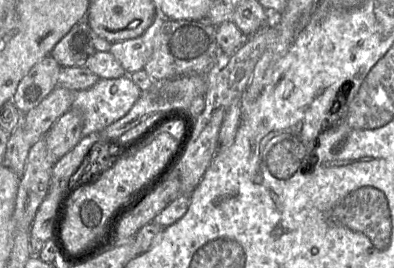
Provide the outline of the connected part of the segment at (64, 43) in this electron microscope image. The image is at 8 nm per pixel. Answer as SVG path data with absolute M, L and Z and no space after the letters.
M85 18L74 24L57 42L50 55L61 67L84 66L86 60L96 52L90 27Z

